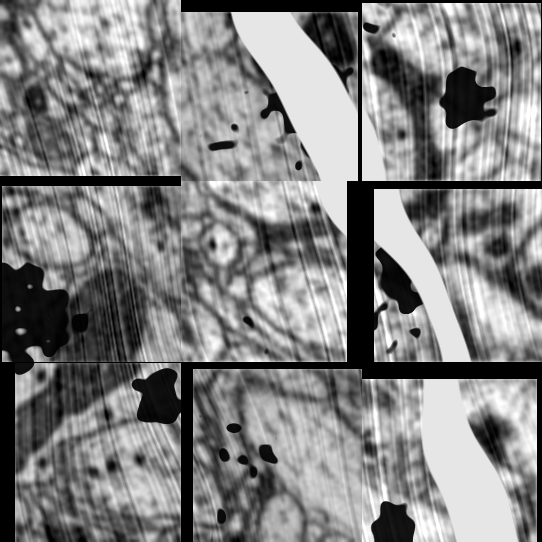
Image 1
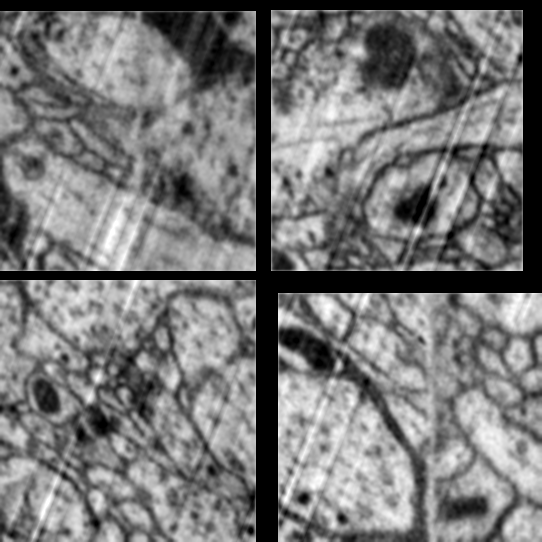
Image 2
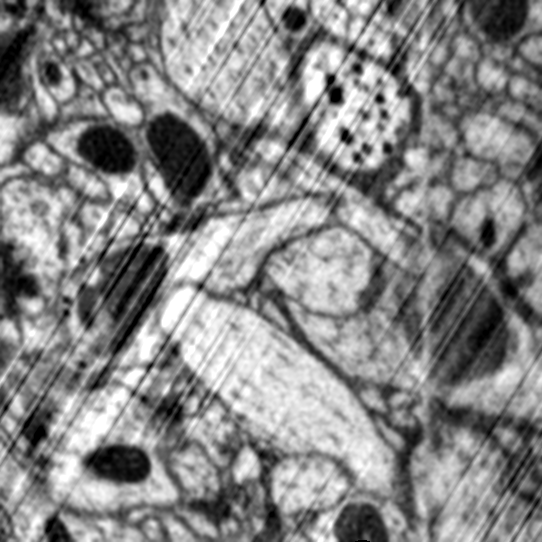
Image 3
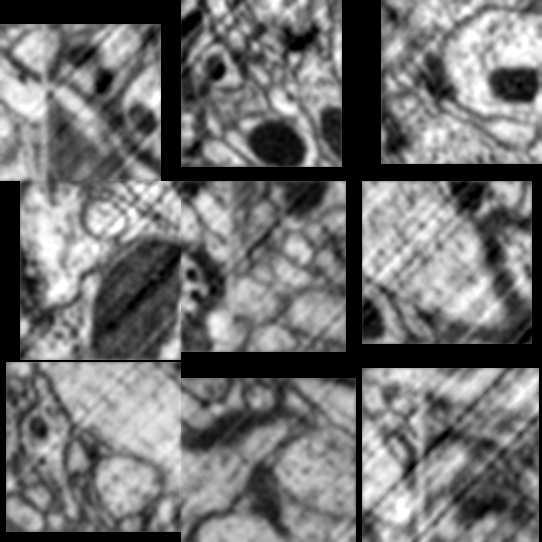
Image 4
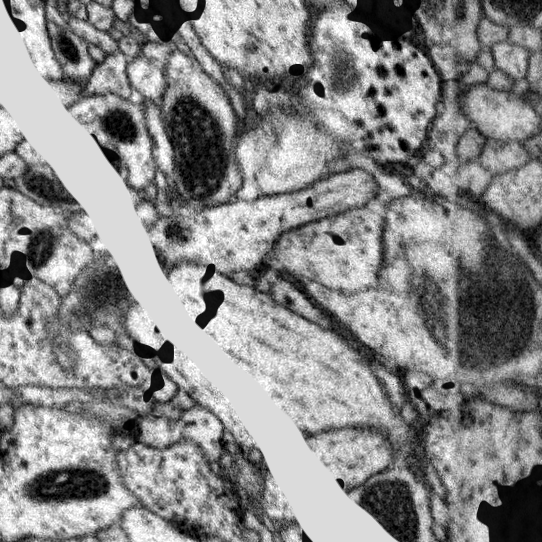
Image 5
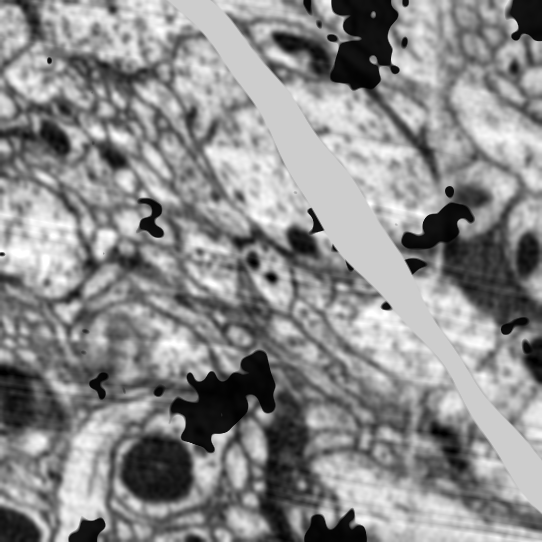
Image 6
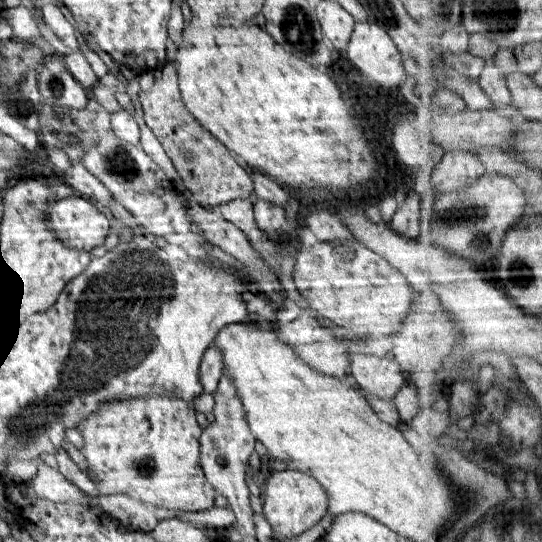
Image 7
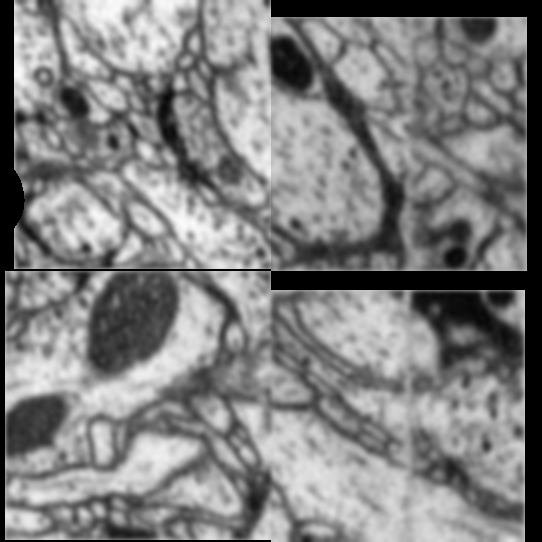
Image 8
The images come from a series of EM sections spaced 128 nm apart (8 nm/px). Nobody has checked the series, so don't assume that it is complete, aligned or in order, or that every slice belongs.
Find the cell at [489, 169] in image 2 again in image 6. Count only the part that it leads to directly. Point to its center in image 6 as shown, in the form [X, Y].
[237, 464]

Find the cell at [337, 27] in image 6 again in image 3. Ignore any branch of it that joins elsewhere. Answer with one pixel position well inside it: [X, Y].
[326, 9]

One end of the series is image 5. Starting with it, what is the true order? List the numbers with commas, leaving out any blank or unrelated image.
5, 3, 4, 7, 1, 8, 2, 6

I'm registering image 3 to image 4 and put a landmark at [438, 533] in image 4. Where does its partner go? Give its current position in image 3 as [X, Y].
[442, 527]

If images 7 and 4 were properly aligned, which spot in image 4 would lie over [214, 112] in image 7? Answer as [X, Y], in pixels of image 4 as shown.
[384, 275]

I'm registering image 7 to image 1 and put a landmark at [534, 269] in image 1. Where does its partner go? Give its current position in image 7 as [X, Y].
[513, 265]

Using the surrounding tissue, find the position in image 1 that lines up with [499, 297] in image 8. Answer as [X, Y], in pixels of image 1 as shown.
[537, 283]

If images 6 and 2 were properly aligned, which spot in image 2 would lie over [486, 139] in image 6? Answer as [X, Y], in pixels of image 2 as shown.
[479, 443]

